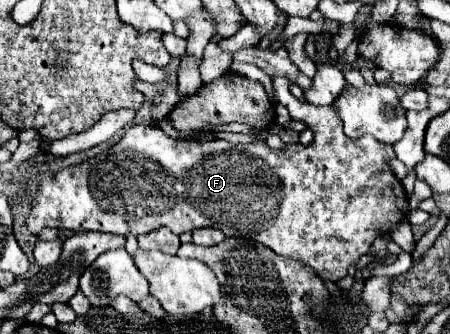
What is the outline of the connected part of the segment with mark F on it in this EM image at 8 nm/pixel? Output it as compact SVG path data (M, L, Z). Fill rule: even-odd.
M274 78L272 80L272 86L274 86L276 102L282 104L282 106L286 106L293 119L305 122L314 133L312 144L298 146L300 148L298 156L294 156L294 144L290 146L290 156L274 156L272 150L264 150L264 144L258 144L258 142L256 144L232 144L232 142L226 142L226 140L210 140L210 142L196 142L196 140L182 140L182 138L180 140L174 140L170 136L166 136L154 124L150 124L150 126L136 124L130 130L126 130L124 138L116 146L112 146L110 150L104 150L102 154L98 154L98 156L94 156L94 158L78 164L78 166L60 168L52 176L42 176L38 180L32 180L30 186L32 184L36 186L36 196L32 200L32 212L26 218L28 230L34 236L38 236L44 230L44 226L46 228L58 228L58 230L72 230L72 232L82 232L82 230L96 232L98 230L98 232L110 232L110 234L120 234L120 236L140 236L140 234L152 232L152 230L156 230L160 226L168 226L174 234L192 232L196 228L218 228L218 230L224 232L224 236L248 238L248 240L254 240L254 242L260 242L260 244L272 248L276 254L280 254L284 258L294 258L294 260L298 260L298 262L314 268L316 274L322 280L336 282L336 280L344 278L346 272L348 272L348 268L350 266L356 266L358 260L370 250L372 242L378 236L390 234L406 218L406 214L410 210L408 198L406 198L406 190L404 190L402 182L390 170L390 160L396 158L394 148L392 148L392 144L382 144L382 142L374 140L372 136L364 136L360 140L346 138L346 134L342 132L342 120L340 120L340 116L336 116L336 110L332 106L312 106L308 102L302 102L302 100L294 98L290 94L290 90L288 90L288 80L284 80L284 78Z

